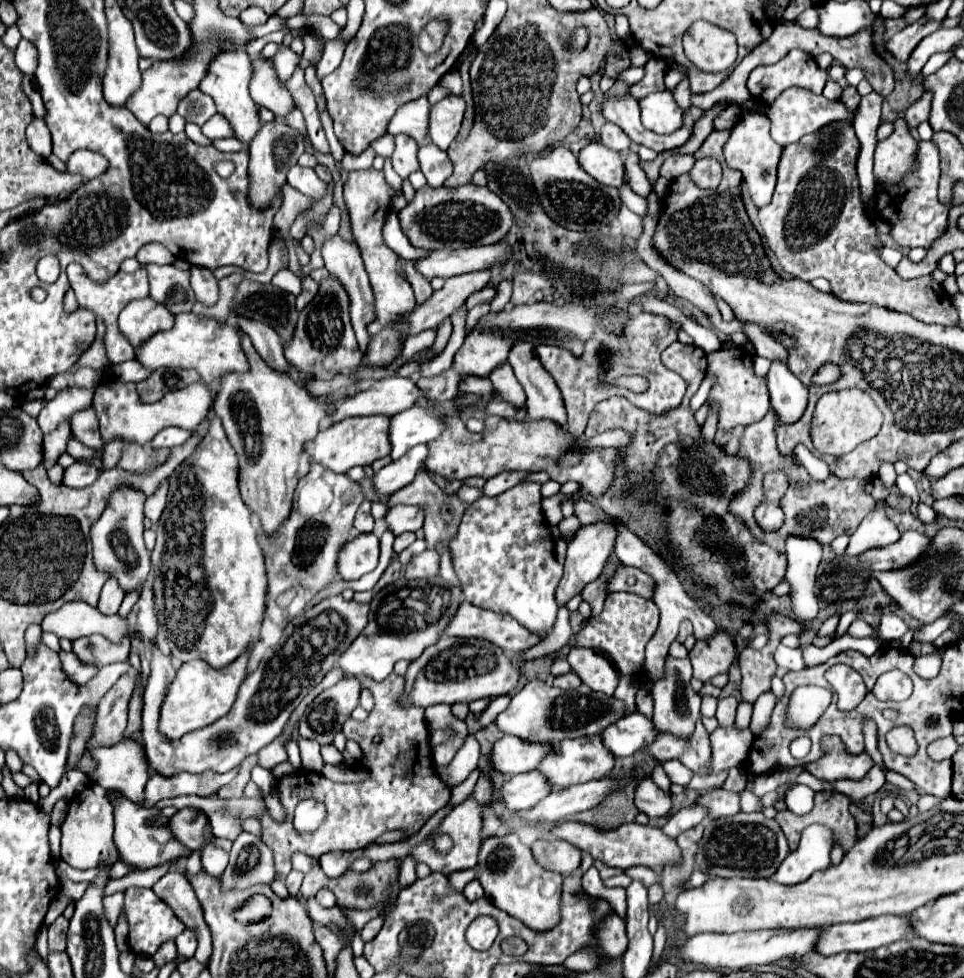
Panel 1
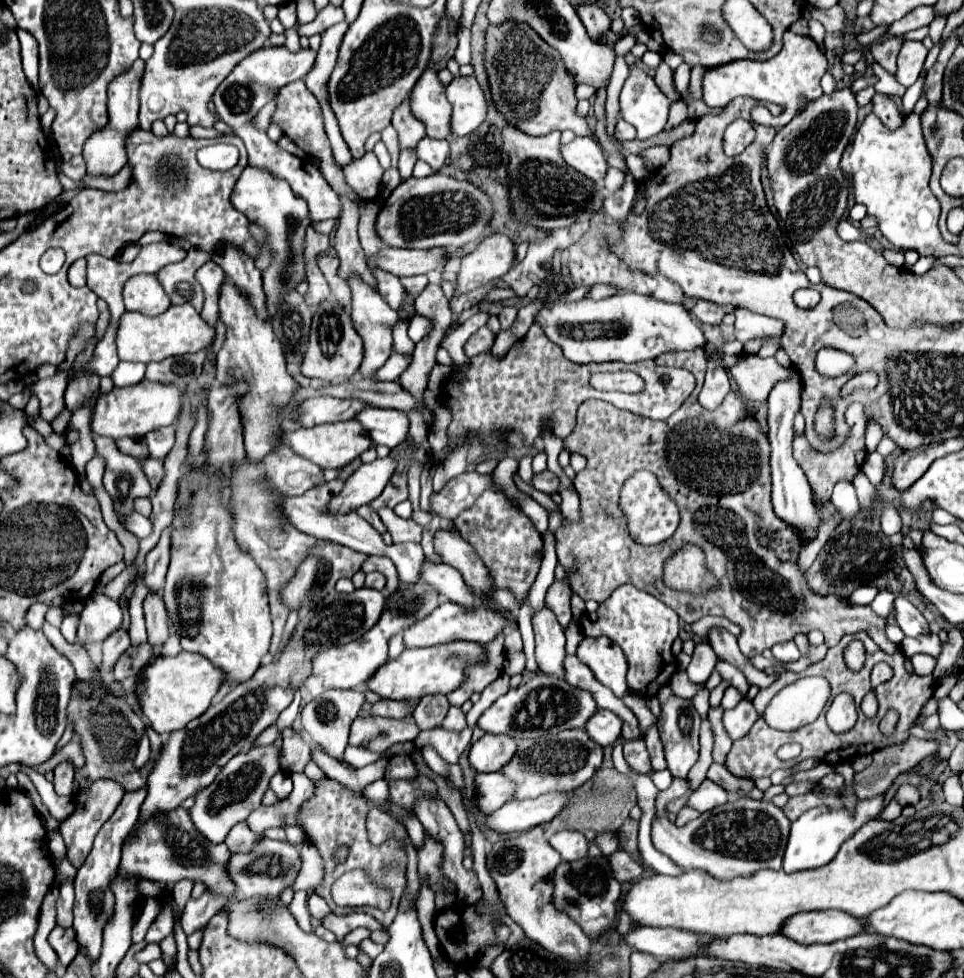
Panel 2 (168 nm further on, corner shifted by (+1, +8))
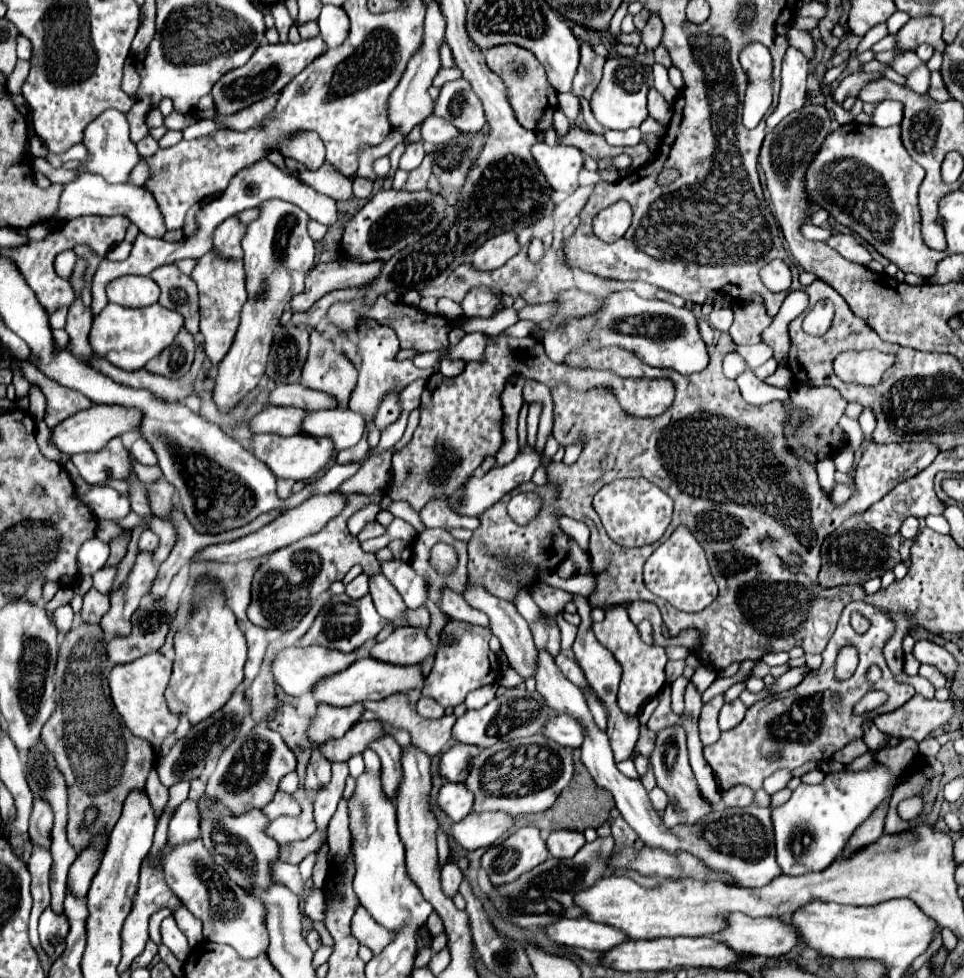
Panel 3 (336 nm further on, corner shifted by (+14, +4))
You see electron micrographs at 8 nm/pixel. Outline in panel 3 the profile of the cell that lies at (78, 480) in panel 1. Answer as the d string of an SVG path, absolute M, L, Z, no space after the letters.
M20 361L20 365L22 365L24 375L28 377L28 381L36 381L40 385L42 393L46 395L46 415L44 415L44 421L46 421L46 425L50 429L56 427L60 421L64 421L66 417L70 417L70 415L74 415L74 413L78 413L82 409L92 407L92 401L88 397L80 395L78 391L60 387L58 383L50 381L32 363Z

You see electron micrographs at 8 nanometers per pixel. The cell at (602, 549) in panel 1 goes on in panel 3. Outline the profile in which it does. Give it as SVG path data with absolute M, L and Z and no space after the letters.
M548 619L542 623L532 623L530 629L534 635L534 643L540 651L548 651L552 657L556 657L560 653L560 631L558 631L558 625L554 623L554 619Z

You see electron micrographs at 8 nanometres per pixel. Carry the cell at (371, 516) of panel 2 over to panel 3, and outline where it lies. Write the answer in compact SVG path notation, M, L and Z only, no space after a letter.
M372 521L372 523L368 523L368 525L360 531L358 539L360 539L360 541L366 541L366 539L372 539L372 537L380 537L380 535L384 535L384 533L386 533L386 529L384 529L380 523Z

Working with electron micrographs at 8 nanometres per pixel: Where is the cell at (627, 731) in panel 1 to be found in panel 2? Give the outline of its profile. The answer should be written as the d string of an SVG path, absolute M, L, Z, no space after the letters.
M599 709L599 711L593 715L593 719L587 721L585 729L587 729L589 737L591 737L595 743L607 747L607 745L613 745L613 743L617 741L617 737L621 737L623 721L621 721L621 717L613 715L611 711Z

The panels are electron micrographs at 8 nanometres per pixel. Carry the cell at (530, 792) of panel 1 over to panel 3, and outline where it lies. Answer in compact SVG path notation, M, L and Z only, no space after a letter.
M444 783L438 791L436 803L452 821L460 821L472 811L474 795L462 783Z

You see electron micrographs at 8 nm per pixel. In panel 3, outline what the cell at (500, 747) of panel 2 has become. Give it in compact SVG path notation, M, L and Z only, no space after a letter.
M454 745L448 751L442 753L440 765L438 765L438 773L446 779L446 781L454 781L454 783L464 783L464 779L468 777L468 761L478 755L480 749L472 747L472 745Z

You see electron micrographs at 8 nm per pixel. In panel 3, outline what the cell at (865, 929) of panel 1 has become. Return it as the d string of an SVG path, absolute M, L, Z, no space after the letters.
M728 913L724 915L726 929L716 935L720 943L724 943L728 949L736 951L738 955L760 955L760 957L780 957L786 955L792 947L800 943L794 929L776 917L748 917L744 913Z

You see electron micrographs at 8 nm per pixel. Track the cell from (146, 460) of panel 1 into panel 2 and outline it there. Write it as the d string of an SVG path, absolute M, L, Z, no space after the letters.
M147 457L147 459L141 459L141 469L145 471L147 479L152 487L150 497L153 497L159 481L162 480L164 475L163 459L155 459L153 457Z

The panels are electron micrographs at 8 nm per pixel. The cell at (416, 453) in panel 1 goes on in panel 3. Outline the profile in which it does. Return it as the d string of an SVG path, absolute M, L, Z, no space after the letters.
M328 493L328 495L316 495L316 497L310 497L308 501L304 501L302 505L286 511L282 517L278 517L276 521L264 525L262 529L258 529L256 533L250 533L250 535L244 535L236 540L226 543L216 543L216 545L208 545L204 547L204 551L200 551L198 555L194 555L192 561L220 561L220 563L236 563L236 561L242 561L242 559L252 559L252 557L264 557L280 547L286 547L306 535L312 535L316 531L320 531L332 517L336 517L346 505L346 495L334 495L334 493Z

